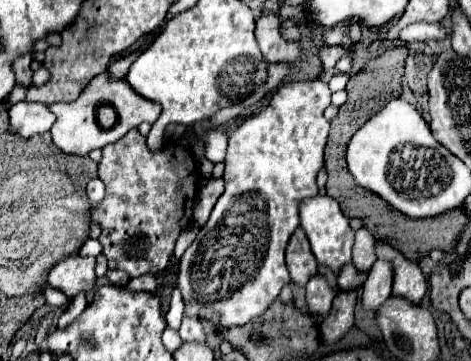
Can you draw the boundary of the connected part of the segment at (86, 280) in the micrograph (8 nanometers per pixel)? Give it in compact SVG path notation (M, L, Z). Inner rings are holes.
M70 257L54 265L48 275L50 287L62 291L68 299L74 299L78 293L90 293L96 289L94 257Z

